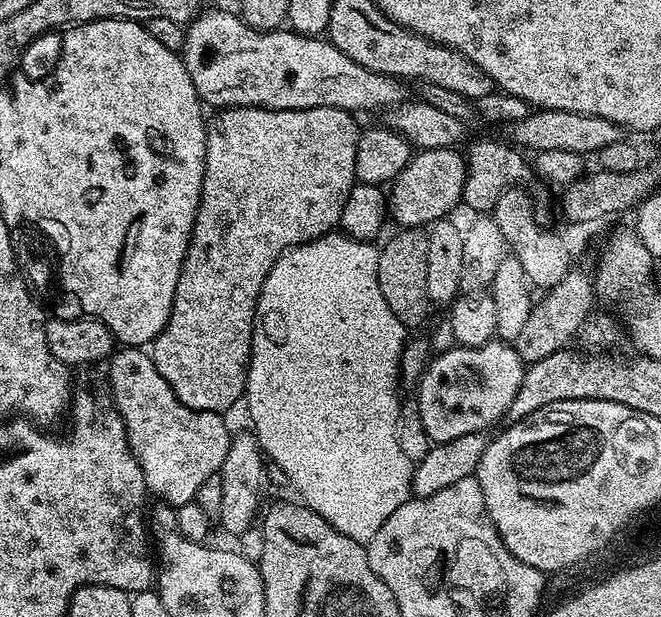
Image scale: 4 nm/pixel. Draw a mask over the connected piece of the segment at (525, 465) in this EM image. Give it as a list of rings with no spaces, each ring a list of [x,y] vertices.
[[[584,424],[584,428],[568,428],[568,432],[552,436],[552,440],[532,440],[532,444],[516,448],[512,452],[512,472],[516,472],[516,480],[528,480],[528,484],[572,484],[572,480],[584,480],[608,448],[612,448],[612,440],[600,436],[600,428]]]

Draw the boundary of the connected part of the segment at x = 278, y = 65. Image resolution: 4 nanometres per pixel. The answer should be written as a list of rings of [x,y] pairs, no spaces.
[[[235,11],[207,12],[187,25],[182,59],[194,82],[194,90],[209,109],[212,107],[212,110],[226,108],[306,110],[330,106],[353,114],[361,114],[360,112],[383,113],[405,103],[405,85],[397,77],[383,76],[358,66],[358,62],[346,58],[346,54],[339,52],[327,39],[299,36],[291,30],[259,32],[240,19]]]

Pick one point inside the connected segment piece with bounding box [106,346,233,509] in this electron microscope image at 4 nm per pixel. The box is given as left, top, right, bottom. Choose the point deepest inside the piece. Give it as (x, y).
(177, 448)

